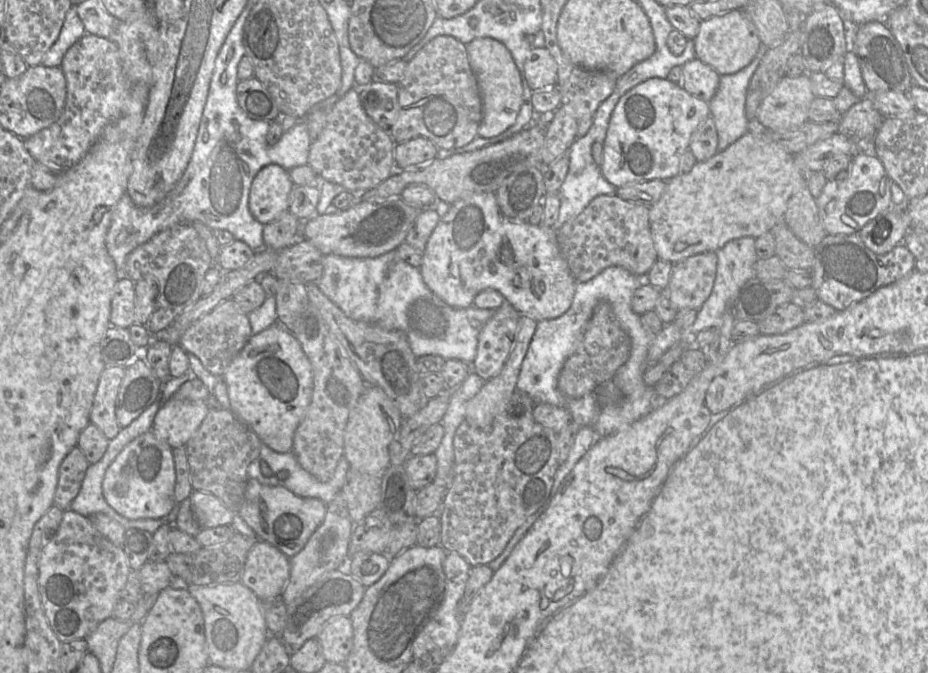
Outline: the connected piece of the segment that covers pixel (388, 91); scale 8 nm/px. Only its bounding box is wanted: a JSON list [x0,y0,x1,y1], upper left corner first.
[355,81,399,133]

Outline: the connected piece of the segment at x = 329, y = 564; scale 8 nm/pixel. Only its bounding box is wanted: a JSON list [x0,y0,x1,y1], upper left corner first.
[281,491,353,605]

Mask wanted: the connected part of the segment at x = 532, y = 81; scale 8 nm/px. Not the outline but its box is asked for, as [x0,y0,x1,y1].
[524,47,557,92]

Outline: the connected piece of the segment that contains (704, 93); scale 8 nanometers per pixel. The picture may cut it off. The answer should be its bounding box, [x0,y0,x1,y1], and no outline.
[682,58,720,102]

